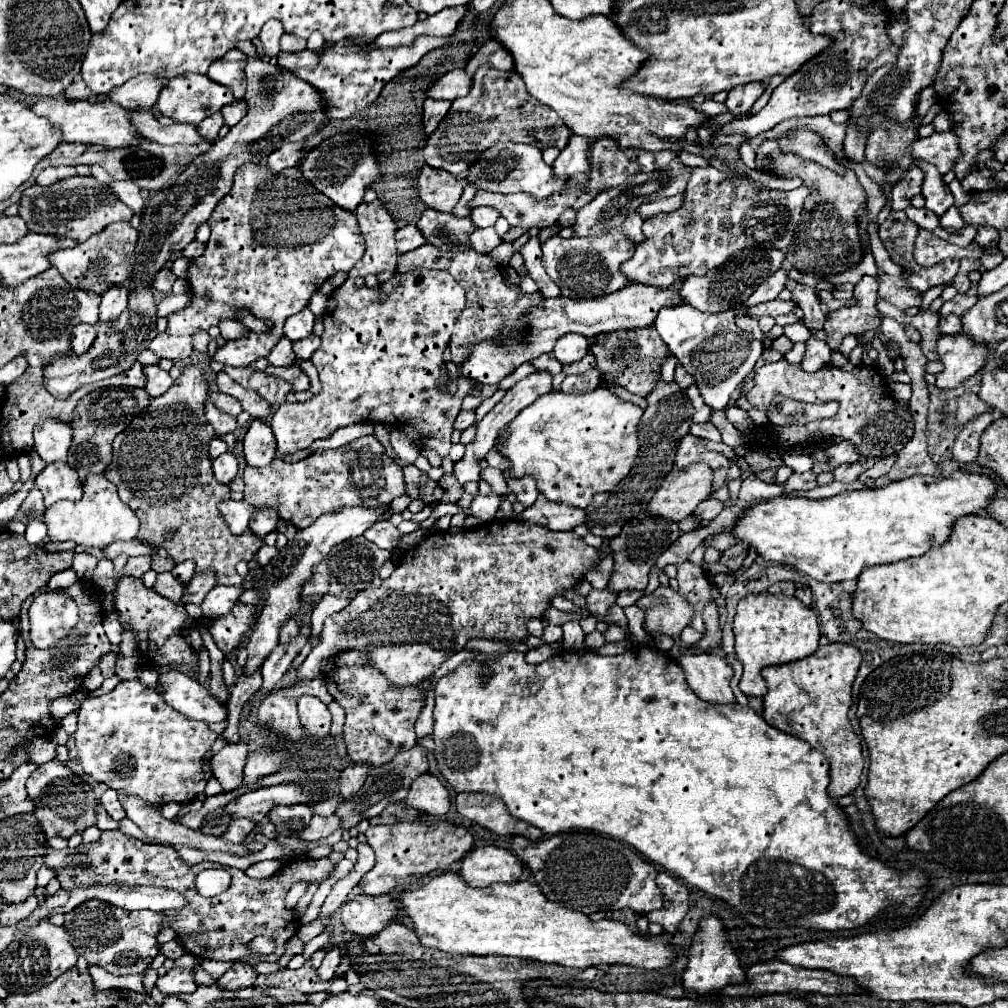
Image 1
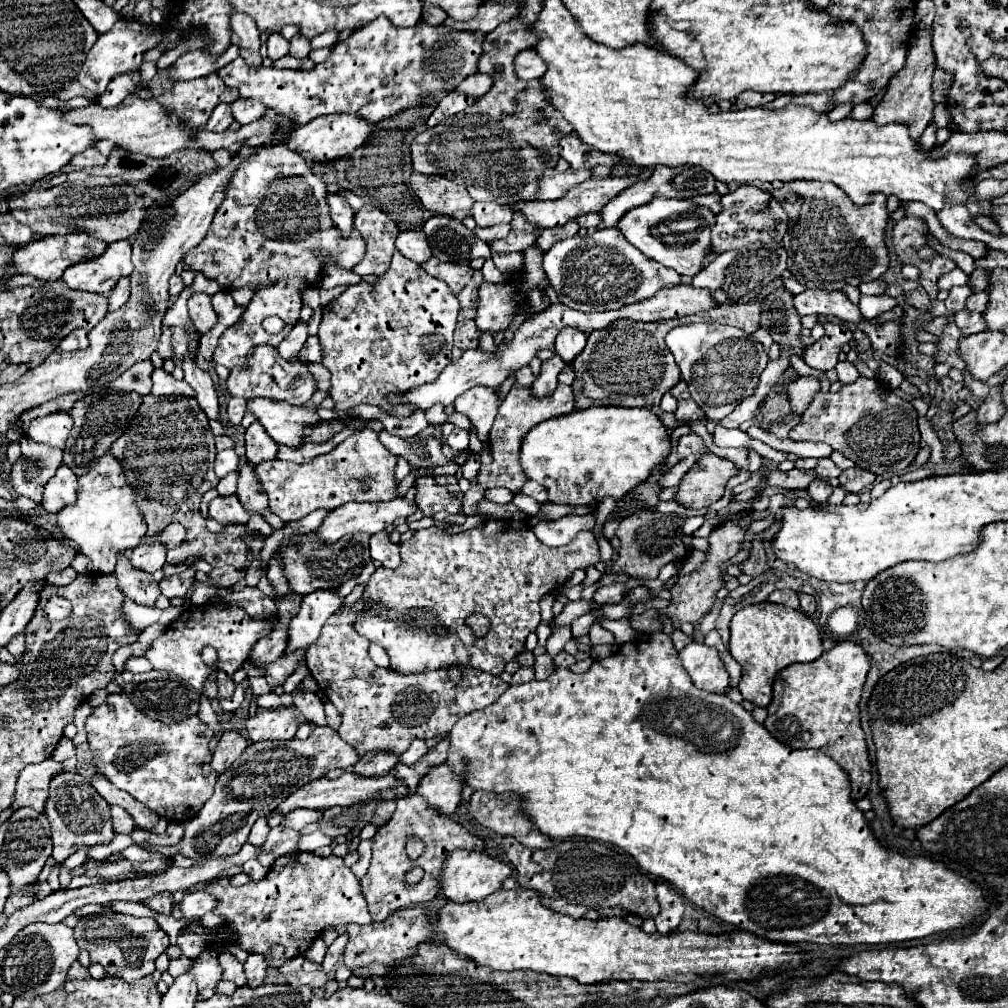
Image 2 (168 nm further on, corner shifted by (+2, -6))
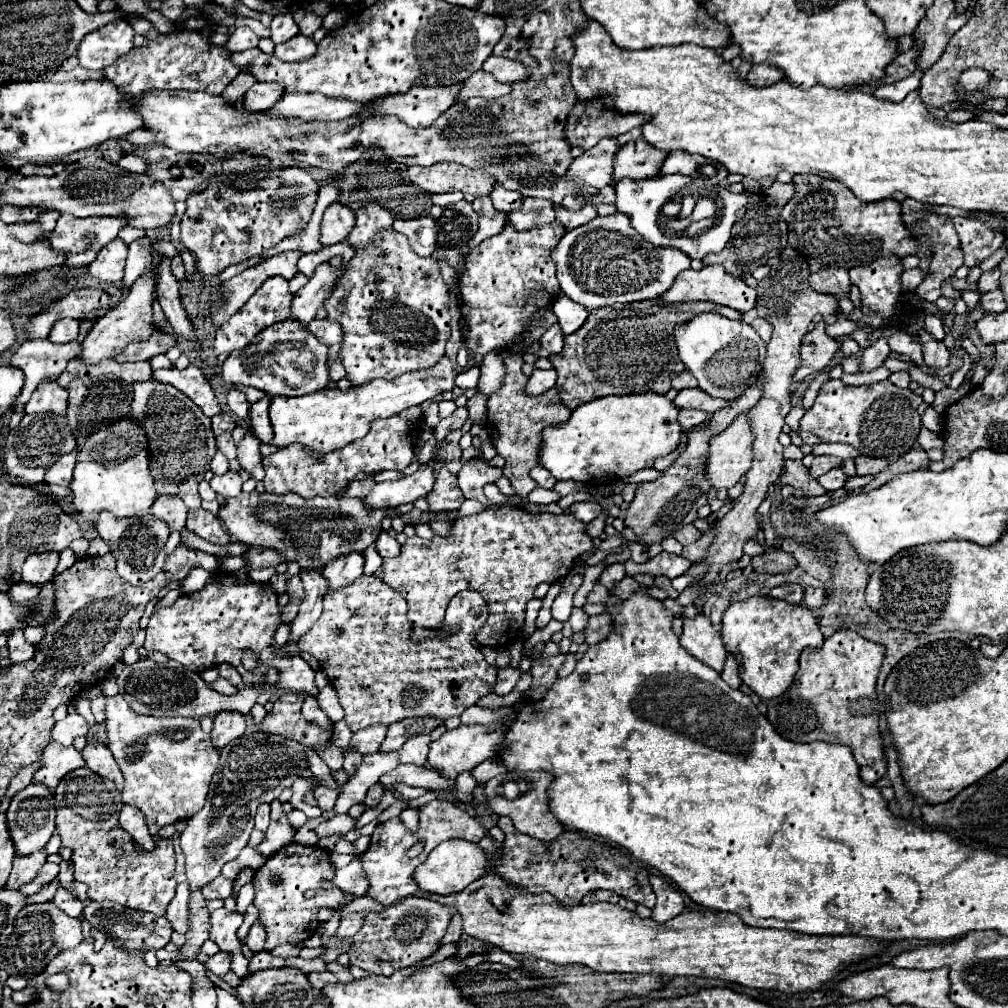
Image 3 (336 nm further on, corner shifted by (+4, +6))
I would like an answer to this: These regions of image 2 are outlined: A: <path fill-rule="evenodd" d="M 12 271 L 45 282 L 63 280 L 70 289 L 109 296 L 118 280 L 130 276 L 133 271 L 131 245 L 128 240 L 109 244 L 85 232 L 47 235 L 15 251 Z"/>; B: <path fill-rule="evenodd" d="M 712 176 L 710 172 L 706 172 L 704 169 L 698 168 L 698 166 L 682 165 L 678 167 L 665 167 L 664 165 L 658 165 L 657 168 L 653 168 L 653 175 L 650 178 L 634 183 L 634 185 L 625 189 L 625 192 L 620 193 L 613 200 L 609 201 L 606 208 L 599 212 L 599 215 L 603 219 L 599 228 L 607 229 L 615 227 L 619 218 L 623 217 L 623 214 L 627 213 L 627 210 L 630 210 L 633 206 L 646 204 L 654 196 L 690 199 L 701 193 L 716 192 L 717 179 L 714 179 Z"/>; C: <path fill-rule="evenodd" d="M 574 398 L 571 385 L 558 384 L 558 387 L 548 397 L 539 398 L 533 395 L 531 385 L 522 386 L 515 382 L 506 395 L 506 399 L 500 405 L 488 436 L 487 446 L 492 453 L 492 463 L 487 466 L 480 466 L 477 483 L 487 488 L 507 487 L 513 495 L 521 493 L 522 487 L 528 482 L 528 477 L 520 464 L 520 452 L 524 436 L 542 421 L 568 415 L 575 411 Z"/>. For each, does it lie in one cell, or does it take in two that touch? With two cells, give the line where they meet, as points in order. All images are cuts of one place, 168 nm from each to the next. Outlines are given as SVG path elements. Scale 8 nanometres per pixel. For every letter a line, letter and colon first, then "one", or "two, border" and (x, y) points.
A: two, border (109, 244), (101, 255), (72, 264), (62, 274), (62, 279)
B: one
C: one

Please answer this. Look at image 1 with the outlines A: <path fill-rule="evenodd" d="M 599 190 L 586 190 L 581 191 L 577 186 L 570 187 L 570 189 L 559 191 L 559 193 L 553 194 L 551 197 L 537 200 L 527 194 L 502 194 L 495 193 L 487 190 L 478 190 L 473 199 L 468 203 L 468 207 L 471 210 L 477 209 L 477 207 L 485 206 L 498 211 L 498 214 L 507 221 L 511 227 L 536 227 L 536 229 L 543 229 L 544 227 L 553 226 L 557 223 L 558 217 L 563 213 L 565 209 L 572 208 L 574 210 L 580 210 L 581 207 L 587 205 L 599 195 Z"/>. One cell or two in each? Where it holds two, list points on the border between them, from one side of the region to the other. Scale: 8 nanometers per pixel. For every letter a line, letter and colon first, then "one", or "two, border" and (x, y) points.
A: one

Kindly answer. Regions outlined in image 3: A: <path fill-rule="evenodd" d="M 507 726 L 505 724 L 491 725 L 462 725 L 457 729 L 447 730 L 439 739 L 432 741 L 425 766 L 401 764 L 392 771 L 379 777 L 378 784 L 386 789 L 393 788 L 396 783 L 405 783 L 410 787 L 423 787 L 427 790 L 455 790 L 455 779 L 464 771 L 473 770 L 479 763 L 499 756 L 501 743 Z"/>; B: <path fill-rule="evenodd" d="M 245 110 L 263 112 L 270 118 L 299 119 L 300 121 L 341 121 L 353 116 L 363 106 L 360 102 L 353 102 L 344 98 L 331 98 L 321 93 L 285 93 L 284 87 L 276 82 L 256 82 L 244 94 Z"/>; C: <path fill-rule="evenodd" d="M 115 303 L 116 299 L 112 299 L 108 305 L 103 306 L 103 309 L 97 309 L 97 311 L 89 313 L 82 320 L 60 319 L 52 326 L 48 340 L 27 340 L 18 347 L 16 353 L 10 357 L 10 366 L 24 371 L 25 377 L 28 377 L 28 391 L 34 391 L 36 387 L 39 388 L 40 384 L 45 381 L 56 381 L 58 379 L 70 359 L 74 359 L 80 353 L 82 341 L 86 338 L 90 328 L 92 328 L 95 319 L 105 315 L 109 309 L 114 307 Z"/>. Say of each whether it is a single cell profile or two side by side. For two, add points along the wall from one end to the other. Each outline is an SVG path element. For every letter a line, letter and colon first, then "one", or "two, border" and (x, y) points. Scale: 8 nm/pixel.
A: two, border (425, 766), (427, 765), (435, 769), (441, 775), (454, 781)
B: two, border (283, 93), (269, 109), (262, 111)
C: two, border (80, 320), (79, 333), (73, 340), (65, 343), (48, 340)

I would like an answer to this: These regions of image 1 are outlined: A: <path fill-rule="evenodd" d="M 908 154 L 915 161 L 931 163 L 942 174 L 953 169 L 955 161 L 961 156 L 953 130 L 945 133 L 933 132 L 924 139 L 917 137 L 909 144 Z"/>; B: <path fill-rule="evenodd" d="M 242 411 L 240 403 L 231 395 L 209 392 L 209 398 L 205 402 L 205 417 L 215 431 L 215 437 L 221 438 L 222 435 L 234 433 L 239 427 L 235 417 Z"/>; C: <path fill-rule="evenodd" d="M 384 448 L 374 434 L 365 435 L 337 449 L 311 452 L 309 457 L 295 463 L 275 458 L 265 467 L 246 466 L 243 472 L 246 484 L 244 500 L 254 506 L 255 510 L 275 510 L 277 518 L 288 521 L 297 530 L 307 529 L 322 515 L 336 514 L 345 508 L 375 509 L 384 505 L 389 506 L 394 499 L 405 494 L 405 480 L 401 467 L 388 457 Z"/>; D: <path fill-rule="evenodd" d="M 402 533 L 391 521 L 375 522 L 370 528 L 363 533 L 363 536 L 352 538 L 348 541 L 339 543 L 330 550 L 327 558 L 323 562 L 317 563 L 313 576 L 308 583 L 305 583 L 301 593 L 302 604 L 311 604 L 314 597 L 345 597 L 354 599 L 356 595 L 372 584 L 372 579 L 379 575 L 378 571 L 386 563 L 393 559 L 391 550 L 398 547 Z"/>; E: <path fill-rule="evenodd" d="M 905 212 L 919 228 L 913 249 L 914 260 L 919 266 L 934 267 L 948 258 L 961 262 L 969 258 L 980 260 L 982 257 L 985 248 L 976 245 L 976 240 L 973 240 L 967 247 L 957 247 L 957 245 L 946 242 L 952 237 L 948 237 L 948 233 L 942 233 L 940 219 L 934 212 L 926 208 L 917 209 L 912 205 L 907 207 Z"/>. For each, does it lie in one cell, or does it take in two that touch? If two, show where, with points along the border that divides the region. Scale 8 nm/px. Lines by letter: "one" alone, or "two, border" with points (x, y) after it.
A: one
B: two, border (209, 397), (218, 409), (234, 417)
C: one
D: two, border (363, 536), (377, 546), (390, 551)
E: two, border (919, 228), (930, 230), (945, 241)

